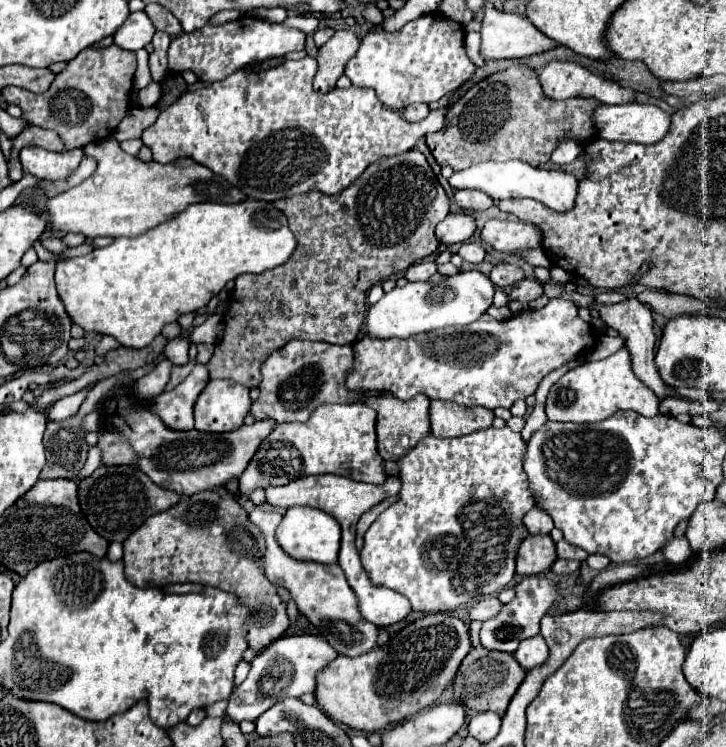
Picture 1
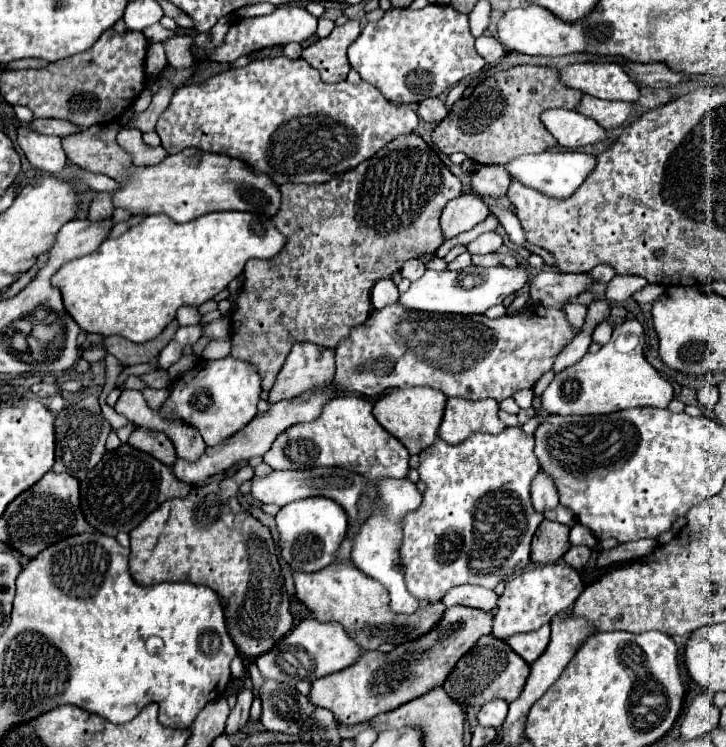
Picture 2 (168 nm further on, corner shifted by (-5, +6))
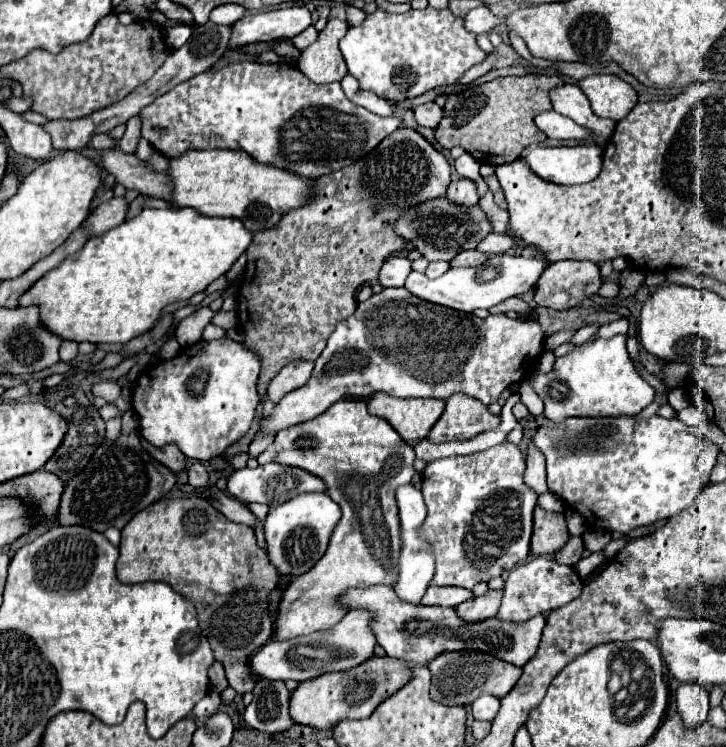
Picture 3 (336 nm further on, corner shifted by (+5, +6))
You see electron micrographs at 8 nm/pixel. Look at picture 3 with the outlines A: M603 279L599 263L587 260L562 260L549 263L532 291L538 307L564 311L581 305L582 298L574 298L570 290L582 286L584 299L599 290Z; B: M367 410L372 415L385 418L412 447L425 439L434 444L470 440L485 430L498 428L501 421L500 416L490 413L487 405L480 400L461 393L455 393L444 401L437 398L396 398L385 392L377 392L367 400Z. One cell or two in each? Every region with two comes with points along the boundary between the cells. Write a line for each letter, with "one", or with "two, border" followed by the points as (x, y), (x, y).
A: one
B: two, border (445, 401), (442, 413), (428, 430), (427, 438)

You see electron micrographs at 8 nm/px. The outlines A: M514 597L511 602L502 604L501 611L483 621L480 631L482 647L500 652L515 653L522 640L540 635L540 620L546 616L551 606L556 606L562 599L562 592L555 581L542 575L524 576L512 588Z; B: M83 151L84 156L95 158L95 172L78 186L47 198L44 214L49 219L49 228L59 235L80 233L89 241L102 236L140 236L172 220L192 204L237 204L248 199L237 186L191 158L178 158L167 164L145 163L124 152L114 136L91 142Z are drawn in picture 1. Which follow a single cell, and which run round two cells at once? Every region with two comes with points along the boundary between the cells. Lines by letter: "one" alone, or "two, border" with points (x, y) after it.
A: one
B: one

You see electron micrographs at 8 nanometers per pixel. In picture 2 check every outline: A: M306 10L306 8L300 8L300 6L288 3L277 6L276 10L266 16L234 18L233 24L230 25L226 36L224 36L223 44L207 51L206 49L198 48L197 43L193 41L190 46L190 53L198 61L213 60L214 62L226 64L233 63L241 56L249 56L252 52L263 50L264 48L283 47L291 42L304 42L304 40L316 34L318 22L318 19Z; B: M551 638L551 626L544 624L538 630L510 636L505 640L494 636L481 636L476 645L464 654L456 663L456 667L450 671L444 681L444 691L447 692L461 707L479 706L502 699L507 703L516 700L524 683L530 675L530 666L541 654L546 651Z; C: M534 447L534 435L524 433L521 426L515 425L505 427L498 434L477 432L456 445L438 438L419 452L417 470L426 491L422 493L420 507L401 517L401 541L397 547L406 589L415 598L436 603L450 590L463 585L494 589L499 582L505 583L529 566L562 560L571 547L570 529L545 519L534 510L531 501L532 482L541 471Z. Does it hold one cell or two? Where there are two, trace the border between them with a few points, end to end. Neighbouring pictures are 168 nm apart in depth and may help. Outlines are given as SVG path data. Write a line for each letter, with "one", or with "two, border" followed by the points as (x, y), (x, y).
A: one
B: two, border (504, 641), (516, 652), (528, 664)
C: two, border (544, 518), (537, 526), (530, 541), (529, 560), (532, 564)

